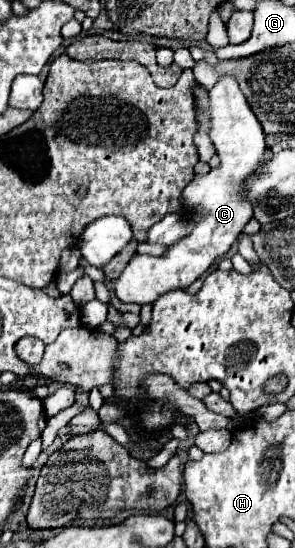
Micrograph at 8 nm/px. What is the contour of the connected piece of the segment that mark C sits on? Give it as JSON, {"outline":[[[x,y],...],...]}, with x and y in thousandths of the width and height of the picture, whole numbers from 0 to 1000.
{"outline":[[[793,137],[739,141],[732,155],[705,162],[705,210],[712,210],[712,239],[705,250],[732,268],[732,283],[746,286],[746,301],[712,308],[698,319],[664,319],[617,349],[617,385],[678,389],[658,403],[644,429],[617,432],[590,447],[563,454],[556,465],[454,465],[434,487],[414,495],[400,509],[366,509],[342,493],[305,484],[281,469],[268,485],[285,489],[285,502],[298,502],[319,515],[359,516],[386,524],[393,538],[420,553],[515,553],[536,538],[624,527],[651,513],[664,513],[739,465],[759,465],[786,443],[814,432],[827,411],[854,400],[861,381],[854,367],[834,356],[834,327],[861,319],[888,297],[888,283],[902,276],[895,243],[847,203],[834,177],[820,173],[807,148]]]}

